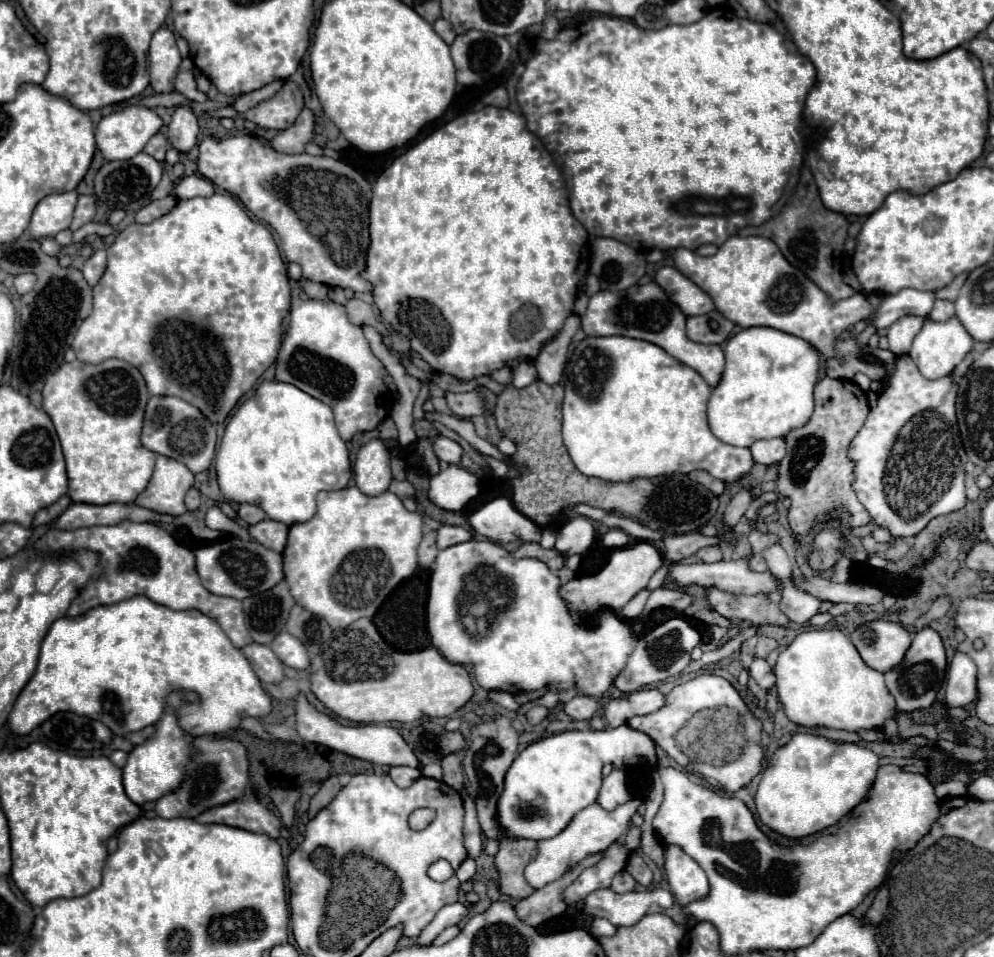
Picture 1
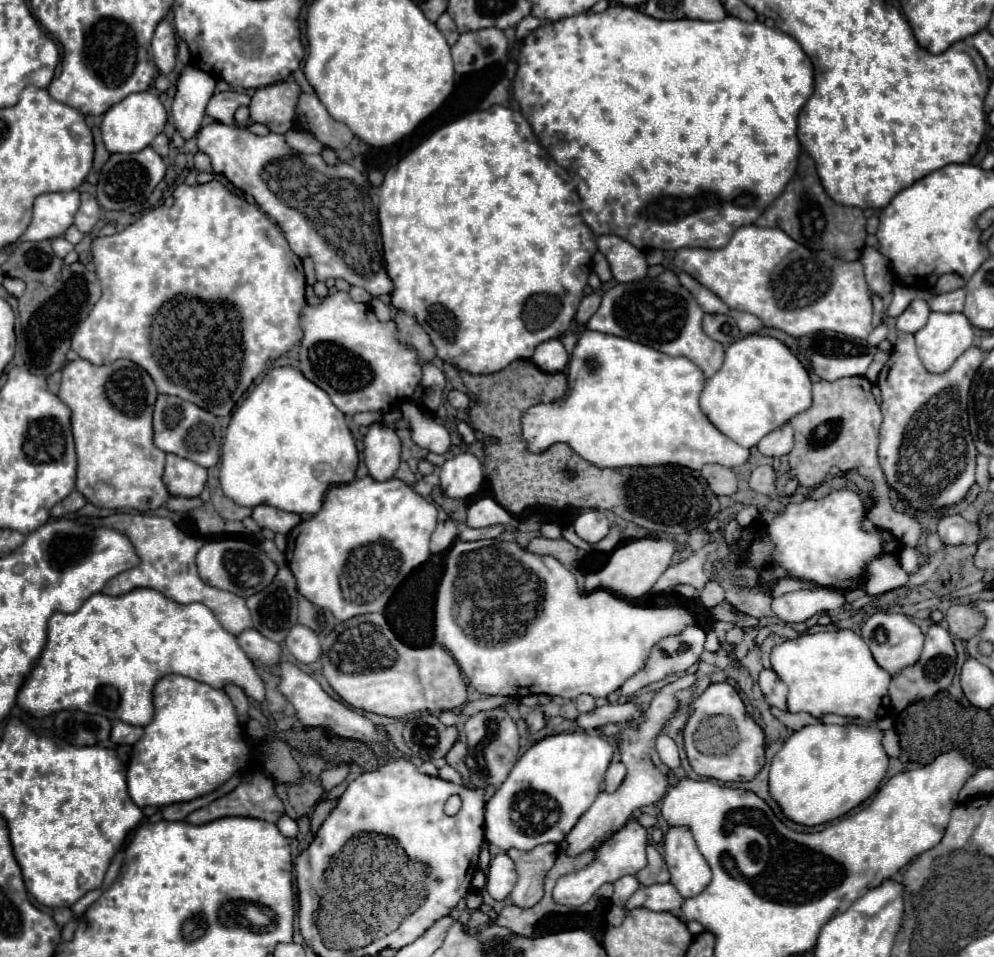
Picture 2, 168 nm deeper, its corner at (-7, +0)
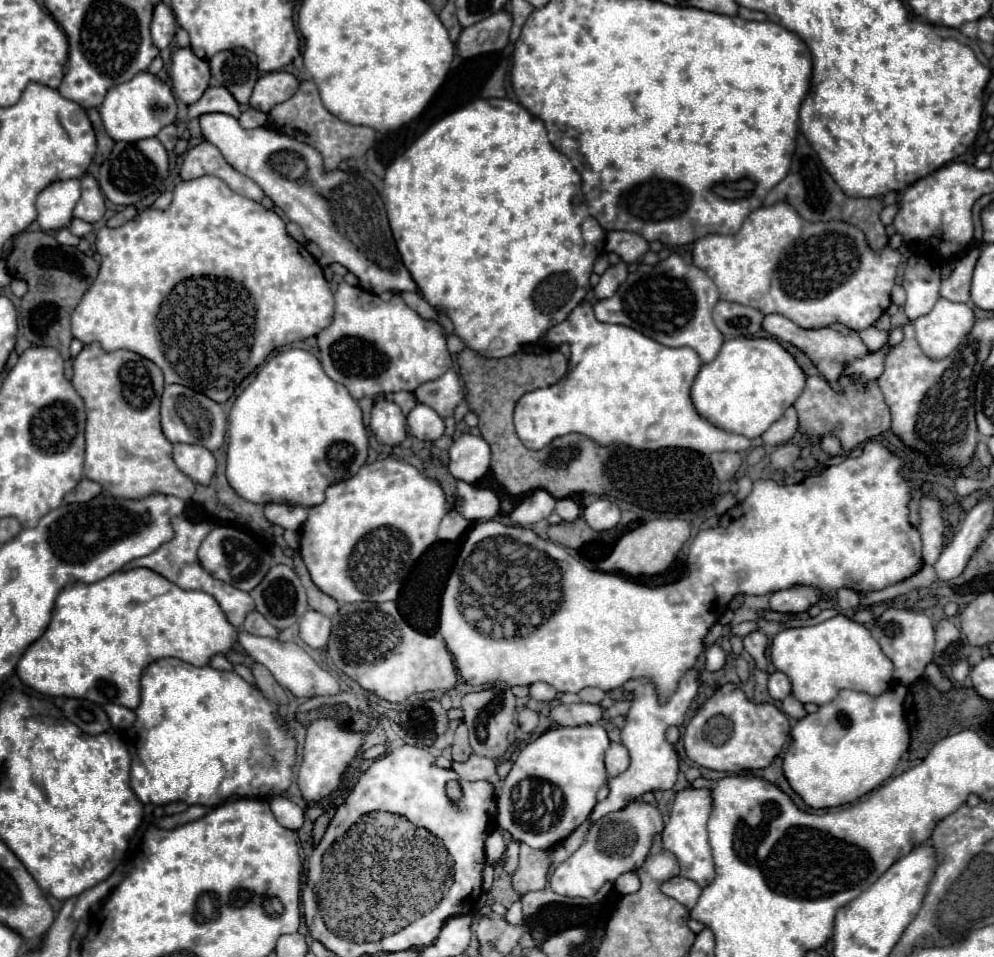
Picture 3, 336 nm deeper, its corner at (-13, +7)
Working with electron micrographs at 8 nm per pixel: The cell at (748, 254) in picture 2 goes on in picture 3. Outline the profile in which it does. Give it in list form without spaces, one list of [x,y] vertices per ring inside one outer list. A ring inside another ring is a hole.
[[[779,201],[779,203],[775,203],[775,205],[759,207],[759,209],[751,211],[749,217],[745,219],[743,227],[741,227],[737,233],[733,233],[733,235],[705,235],[705,237],[697,239],[695,245],[693,245],[693,263],[695,263],[699,269],[703,269],[703,271],[715,281],[721,299],[735,301],[735,303],[743,303],[743,305],[747,305],[747,307],[755,307],[755,309],[763,311],[765,315],[769,315],[769,313],[779,313],[779,315],[791,319],[793,323],[797,323],[797,325],[803,327],[803,329],[827,327],[827,325],[831,325],[831,323],[843,323],[843,325],[847,325],[847,327],[851,327],[851,329],[855,329],[855,331],[871,327],[871,325],[887,311],[887,307],[889,307],[889,303],[891,303],[891,287],[893,287],[893,281],[895,281],[895,273],[897,273],[899,261],[901,261],[899,251],[897,251],[897,249],[891,249],[889,245],[885,245],[879,253],[875,253],[875,251],[869,247],[869,243],[867,243],[867,239],[865,239],[865,235],[863,235],[863,231],[861,231],[859,227],[855,227],[855,225],[851,225],[851,223],[845,223],[845,221],[817,221],[817,223],[805,221],[805,219],[799,217],[799,213],[797,213],[789,203],[785,203],[785,201]]]

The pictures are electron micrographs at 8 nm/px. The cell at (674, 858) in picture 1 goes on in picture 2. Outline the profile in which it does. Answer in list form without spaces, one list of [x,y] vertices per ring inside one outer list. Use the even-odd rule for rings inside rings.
[[[669,828],[665,834],[665,862],[671,874],[671,884],[683,898],[701,894],[711,882],[711,870],[697,850],[693,836],[685,828]]]

